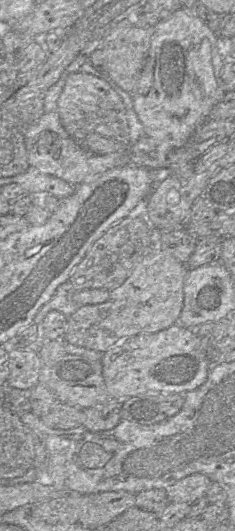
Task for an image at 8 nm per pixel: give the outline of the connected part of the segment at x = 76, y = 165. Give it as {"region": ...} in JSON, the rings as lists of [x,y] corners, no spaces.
{"region":[[[57,111],[44,113],[25,135],[28,162],[40,172],[77,186],[91,176],[99,176],[116,167],[129,164],[126,152],[94,154],[81,148],[63,127]]]}

